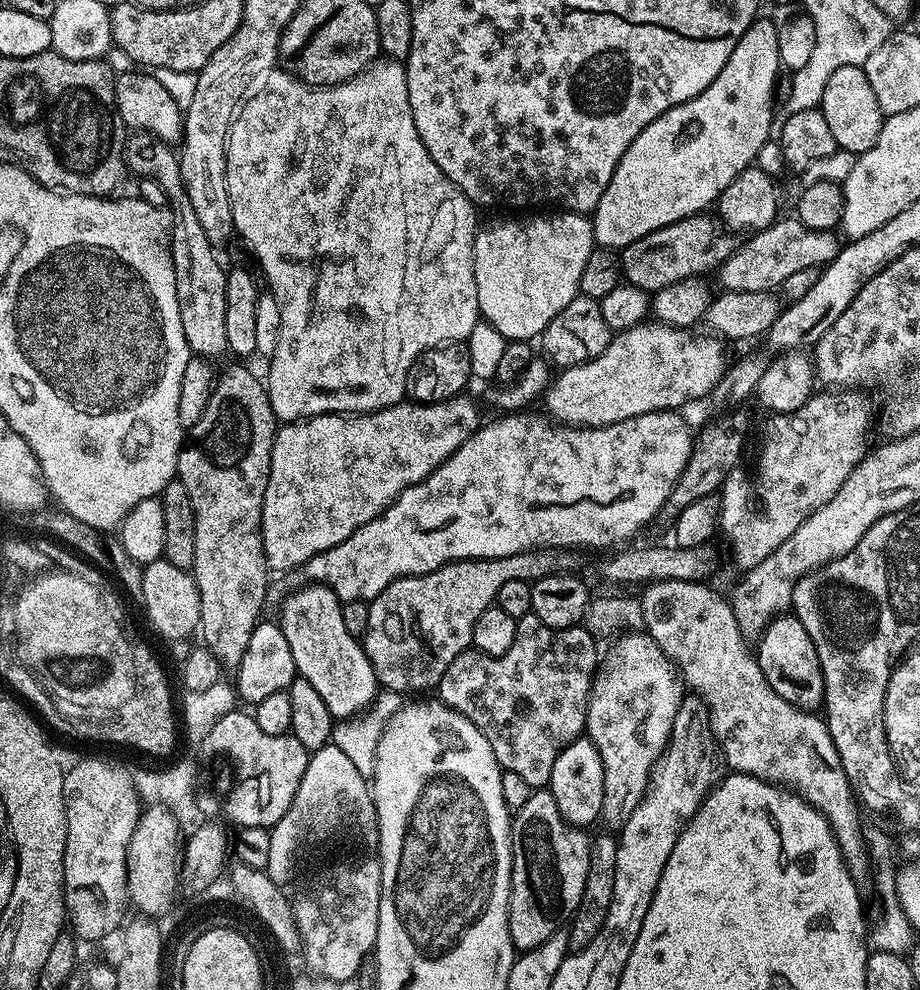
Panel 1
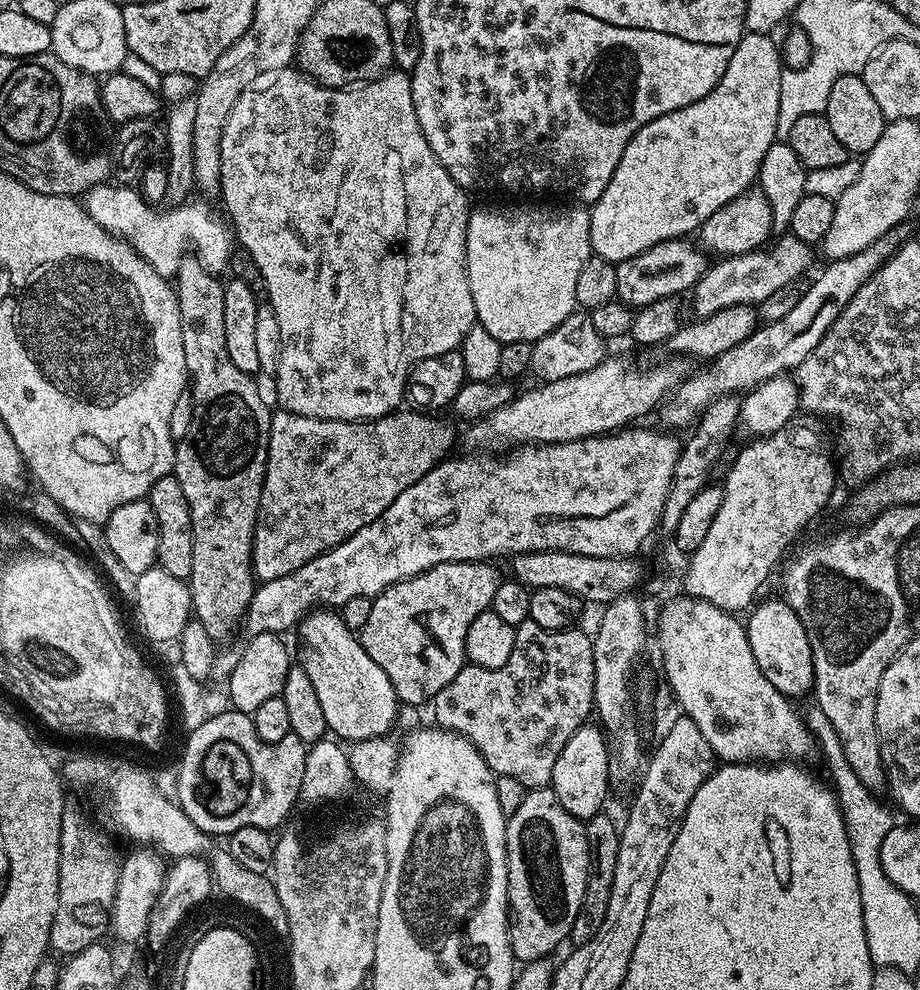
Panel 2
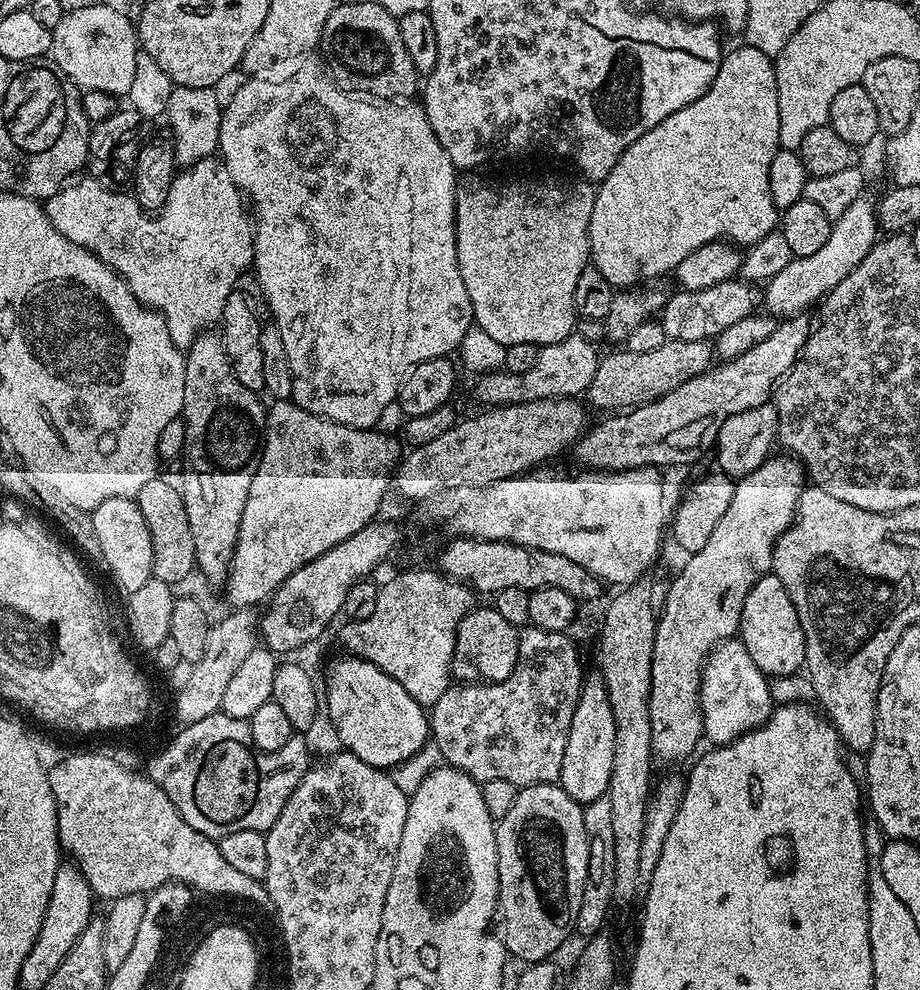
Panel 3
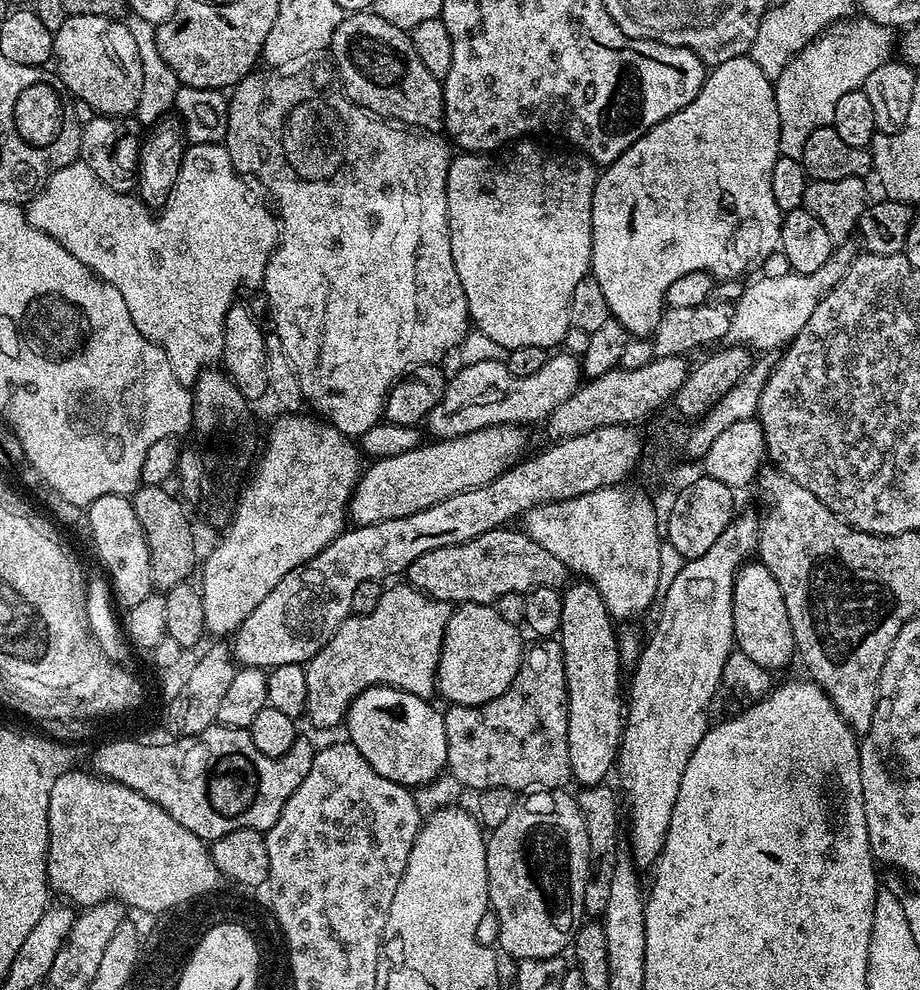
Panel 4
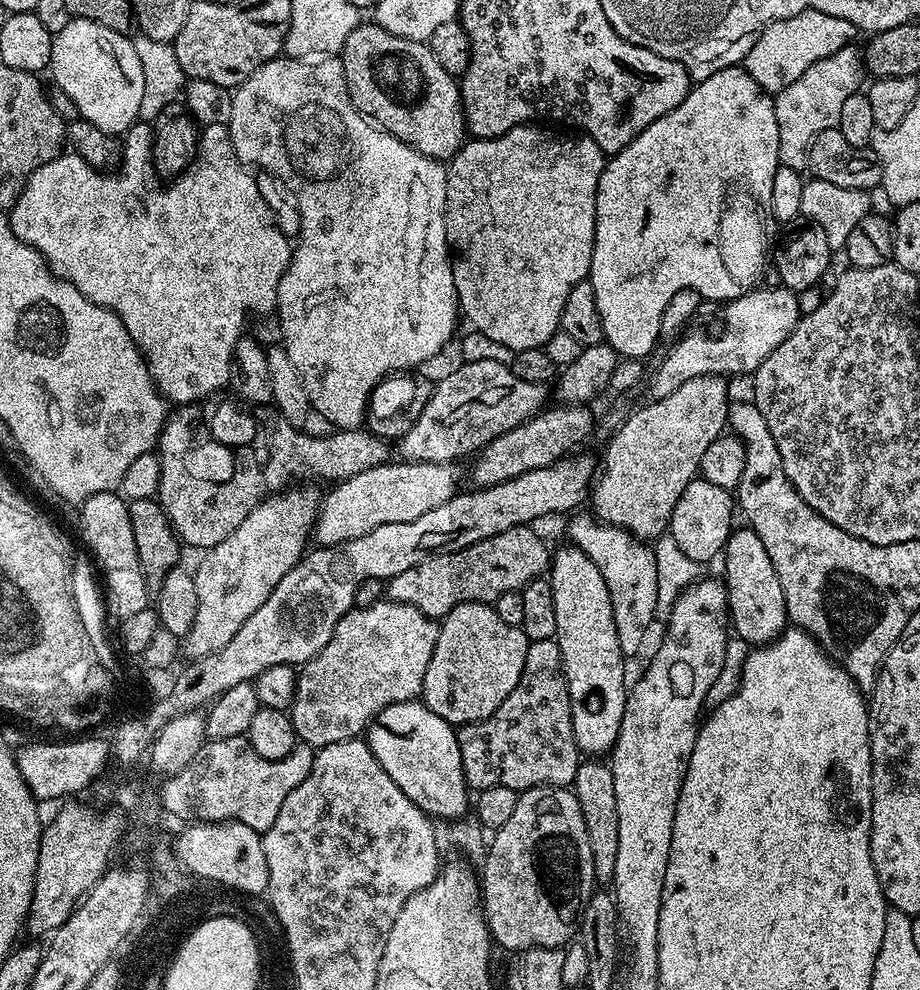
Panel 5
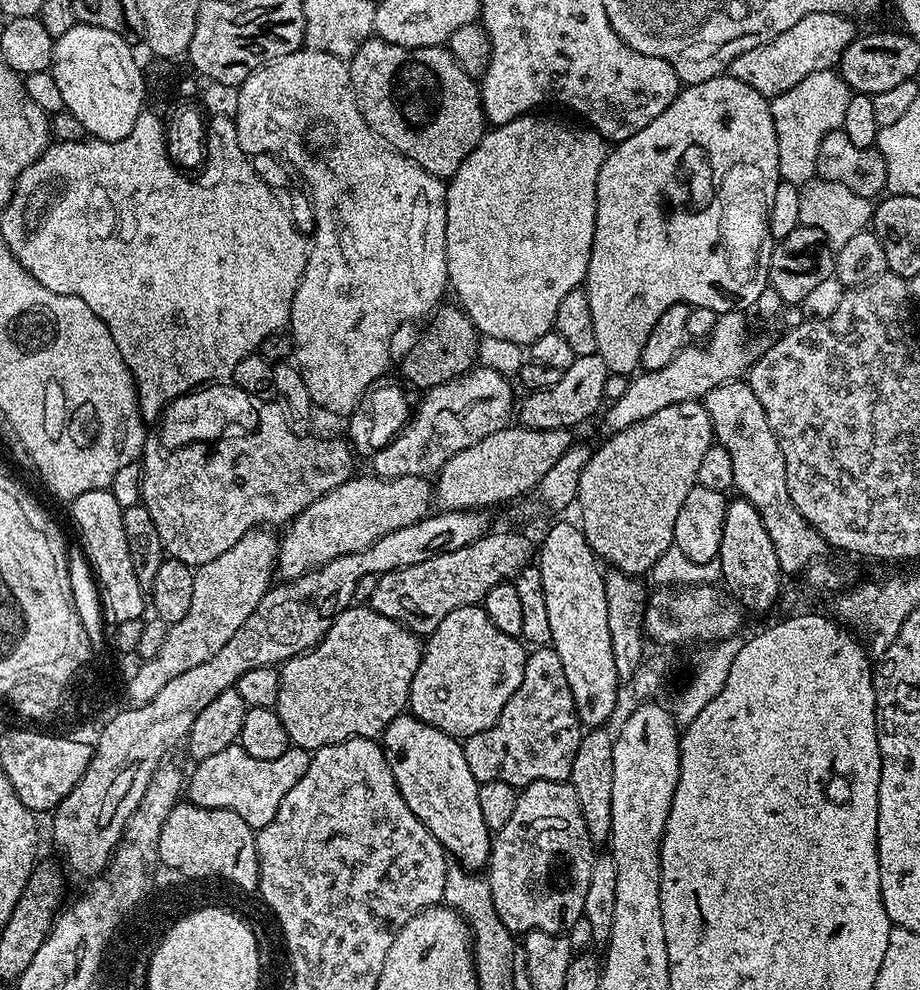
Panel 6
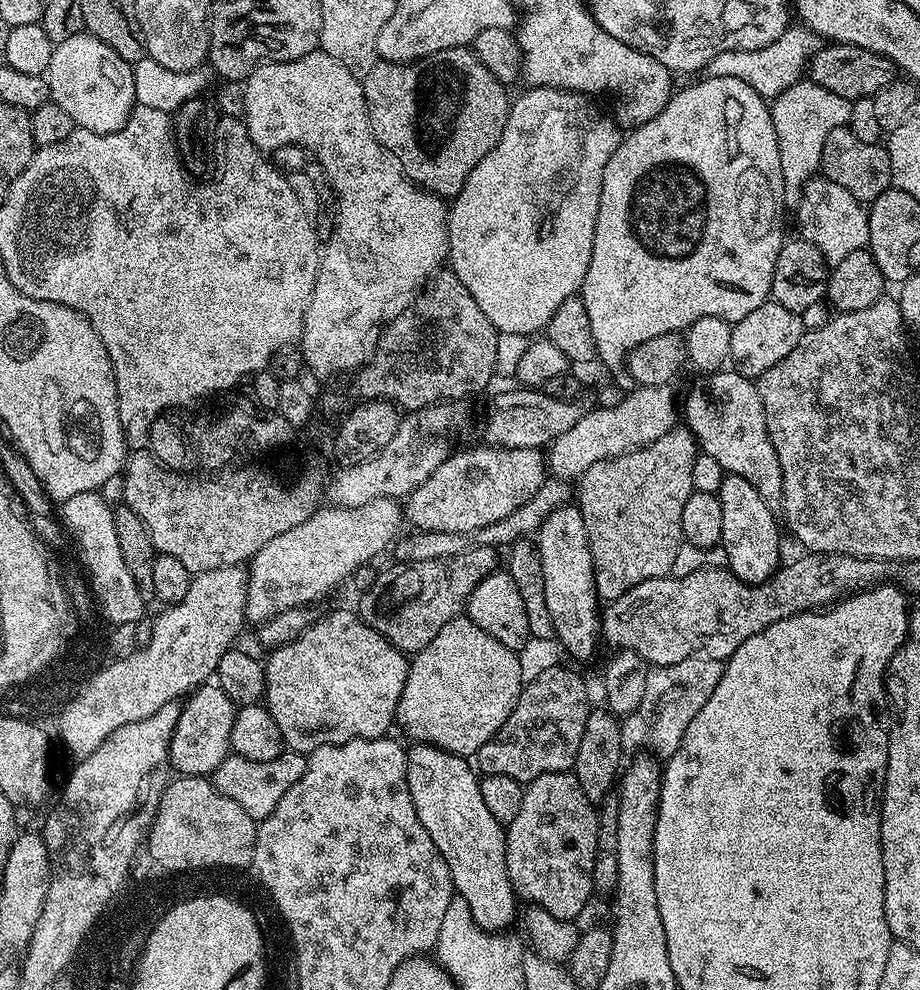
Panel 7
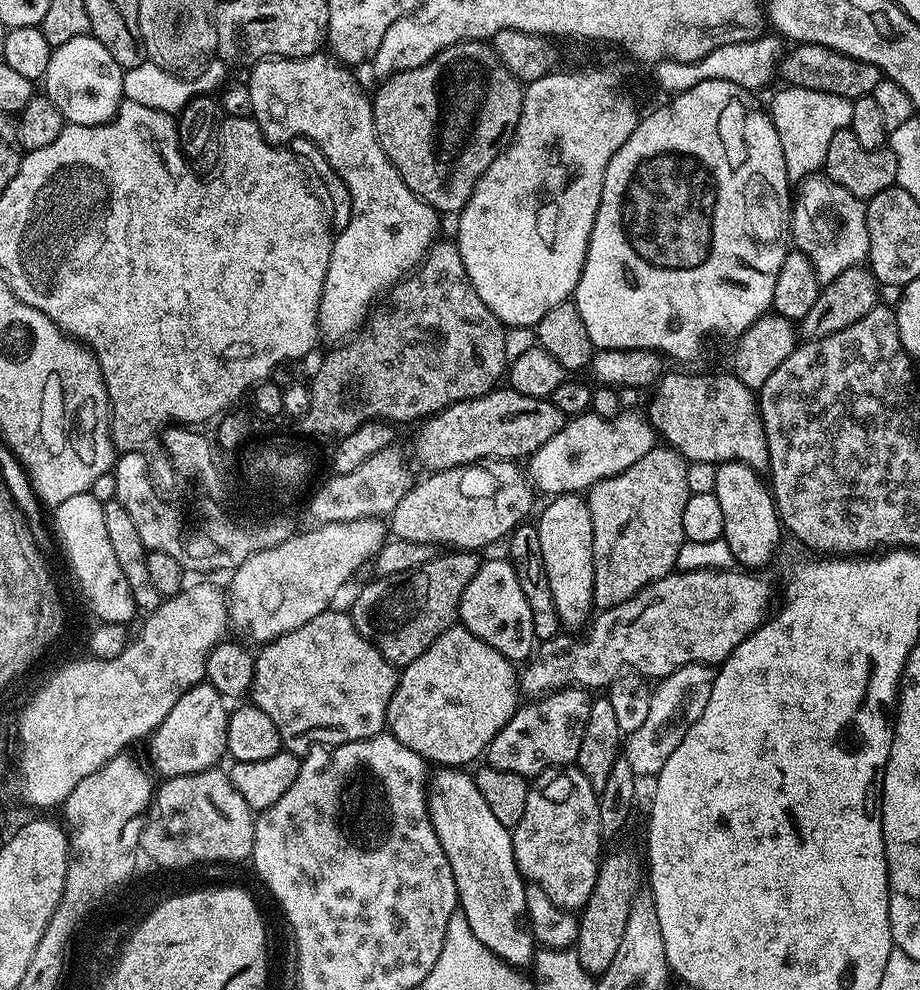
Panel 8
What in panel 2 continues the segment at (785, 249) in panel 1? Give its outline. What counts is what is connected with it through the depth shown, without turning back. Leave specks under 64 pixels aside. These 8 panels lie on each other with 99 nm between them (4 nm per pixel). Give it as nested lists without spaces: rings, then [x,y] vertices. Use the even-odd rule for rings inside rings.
[[[791,234],[781,235],[772,244],[776,248],[774,254],[765,246],[754,252],[721,259],[719,261],[721,264],[713,263],[704,273],[704,277],[696,283],[700,287],[700,296],[691,293],[691,311],[695,312],[700,308],[696,314],[697,317],[702,312],[707,312],[710,315],[714,314],[712,308],[720,310],[720,304],[738,306],[736,300],[750,300],[754,306],[758,306],[762,303],[760,296],[770,298],[768,292],[774,294],[774,290],[801,279],[805,275],[804,271],[812,262],[813,249],[810,245]]]

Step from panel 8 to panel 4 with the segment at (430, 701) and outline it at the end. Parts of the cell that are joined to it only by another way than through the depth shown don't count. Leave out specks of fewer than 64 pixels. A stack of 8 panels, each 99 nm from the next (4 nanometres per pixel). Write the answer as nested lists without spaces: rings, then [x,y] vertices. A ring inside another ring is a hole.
[[[462,604],[459,605],[453,611],[452,616],[448,619],[448,625],[444,631],[444,645],[440,651],[440,665],[436,671],[436,682],[438,685],[439,695],[444,695],[448,699],[447,703],[449,705],[454,704],[485,704],[490,702],[494,698],[498,698],[500,695],[505,692],[507,688],[514,682],[514,678],[518,674],[520,669],[520,663],[524,660],[524,653],[526,651],[526,643],[520,637],[521,629],[517,625],[506,622],[506,618],[502,618],[502,614],[498,614],[498,610],[492,604]]]

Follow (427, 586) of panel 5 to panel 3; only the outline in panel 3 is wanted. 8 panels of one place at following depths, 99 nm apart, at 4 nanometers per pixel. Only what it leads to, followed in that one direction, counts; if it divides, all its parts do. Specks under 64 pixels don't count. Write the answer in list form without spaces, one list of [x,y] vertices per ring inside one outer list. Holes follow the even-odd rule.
[[[512,545],[479,548],[467,554],[455,554],[442,558],[438,568],[441,573],[447,574],[451,579],[461,582],[471,581],[477,589],[480,587],[482,591],[489,594],[501,592],[503,588],[510,586],[528,591],[552,588],[566,590],[566,594],[575,596],[577,601],[584,602],[584,600],[594,599],[602,588],[600,580],[564,555],[547,551],[523,550]]]

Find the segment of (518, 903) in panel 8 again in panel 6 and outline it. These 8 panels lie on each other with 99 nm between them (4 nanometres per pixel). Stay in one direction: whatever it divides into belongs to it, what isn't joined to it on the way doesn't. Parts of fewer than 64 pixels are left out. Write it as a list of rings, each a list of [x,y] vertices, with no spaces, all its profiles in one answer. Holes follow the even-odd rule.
[[[401,714],[385,726],[382,747],[406,806],[434,834],[445,853],[458,856],[459,863],[469,870],[483,869],[492,855],[494,836],[482,818],[478,806],[480,785],[466,766],[463,743],[414,715]]]

